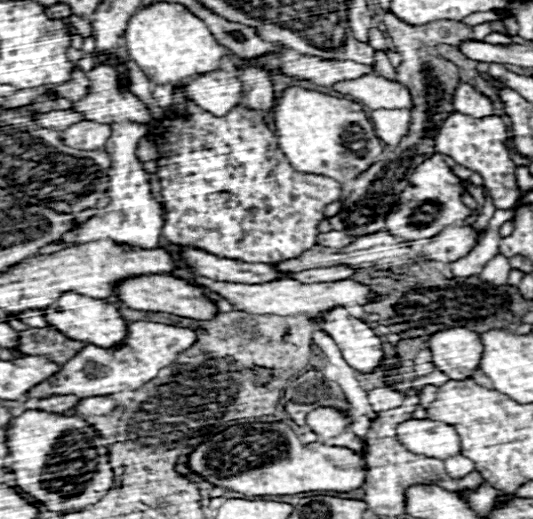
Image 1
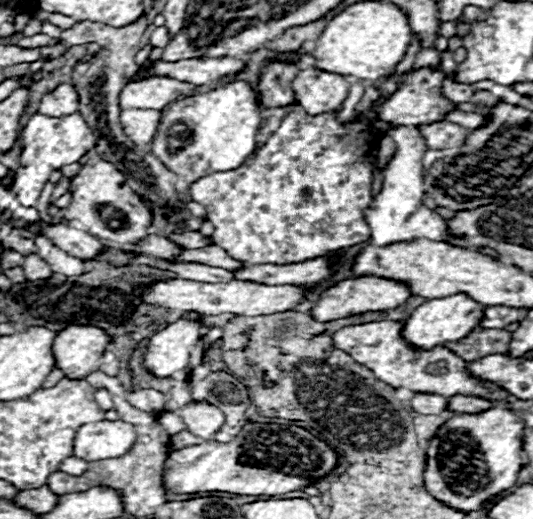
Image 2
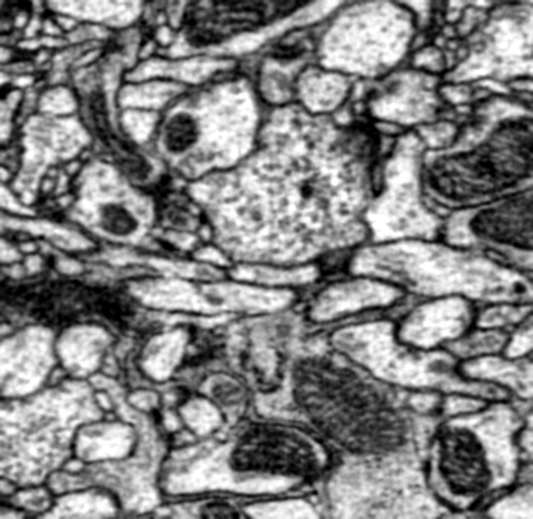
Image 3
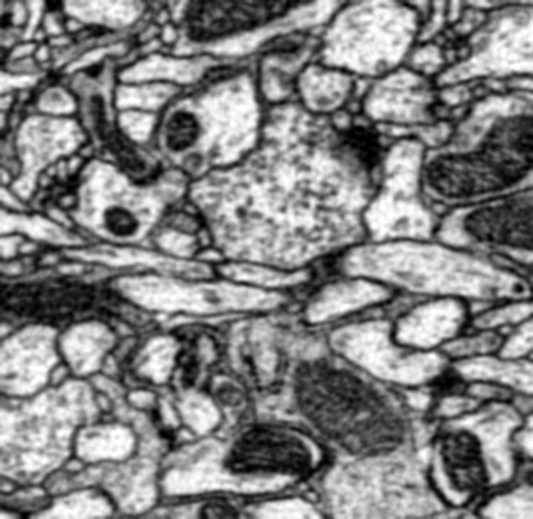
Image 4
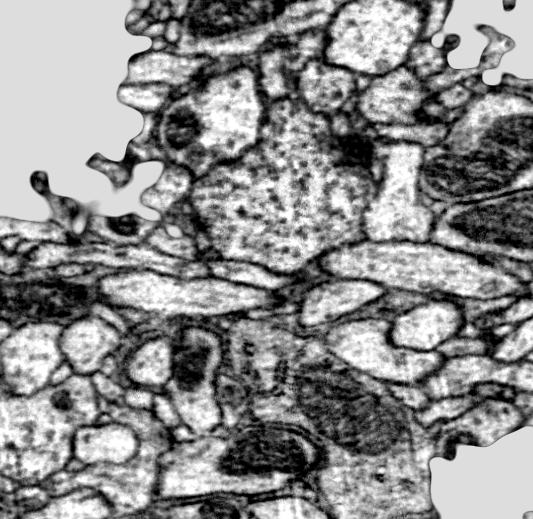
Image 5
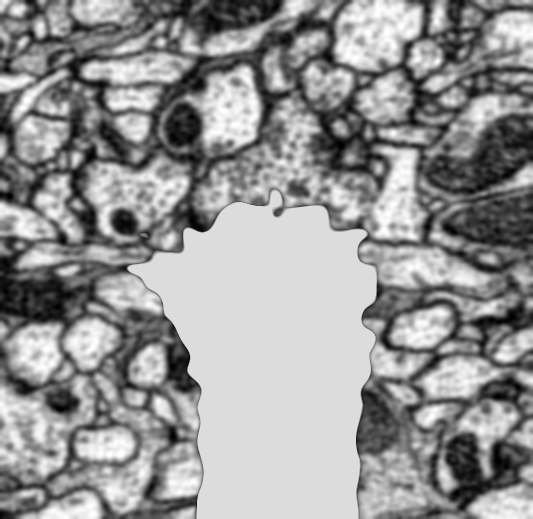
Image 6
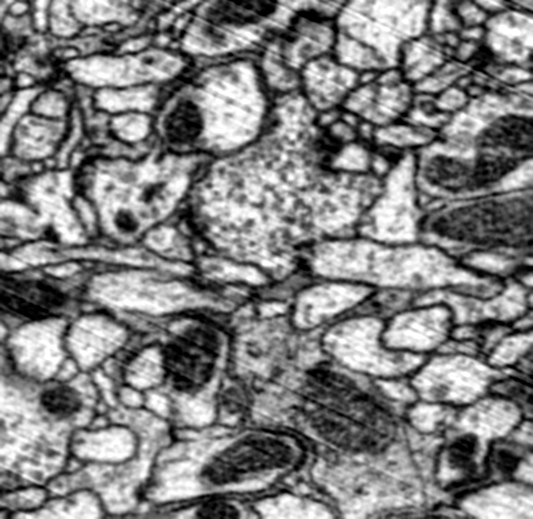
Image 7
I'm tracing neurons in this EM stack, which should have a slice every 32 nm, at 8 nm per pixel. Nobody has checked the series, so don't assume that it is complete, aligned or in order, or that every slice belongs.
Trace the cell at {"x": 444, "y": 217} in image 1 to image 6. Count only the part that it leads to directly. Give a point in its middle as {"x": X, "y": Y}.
{"x": 127, "y": 200}

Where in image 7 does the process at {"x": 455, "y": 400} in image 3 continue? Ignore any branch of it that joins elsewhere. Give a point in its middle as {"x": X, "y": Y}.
{"x": 425, "y": 418}

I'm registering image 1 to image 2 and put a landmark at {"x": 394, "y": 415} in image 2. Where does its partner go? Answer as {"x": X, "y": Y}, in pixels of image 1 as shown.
{"x": 138, "y": 415}

